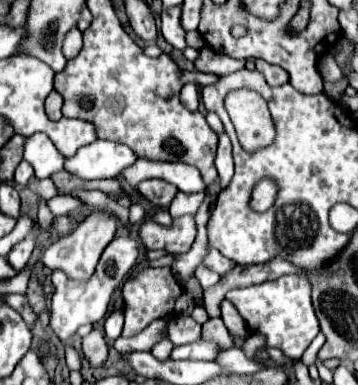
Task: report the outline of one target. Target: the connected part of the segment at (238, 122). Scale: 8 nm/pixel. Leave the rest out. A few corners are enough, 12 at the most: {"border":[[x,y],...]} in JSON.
{"border":[[234,89],[224,105],[246,151],[274,141],[258,91]]}

